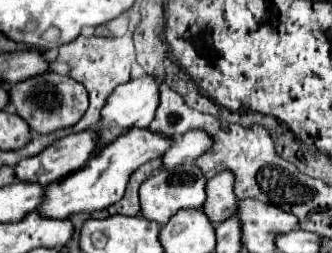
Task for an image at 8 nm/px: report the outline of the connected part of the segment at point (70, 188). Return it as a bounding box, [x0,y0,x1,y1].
[38,128,172,218]

